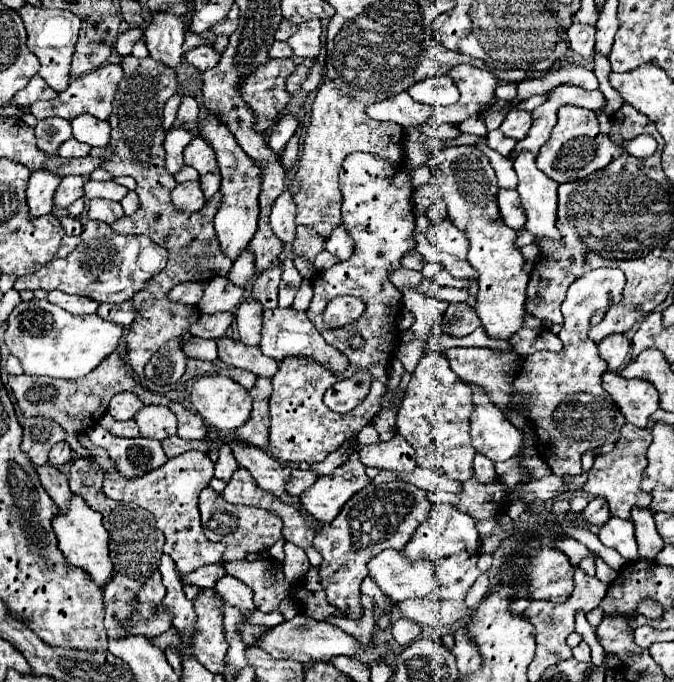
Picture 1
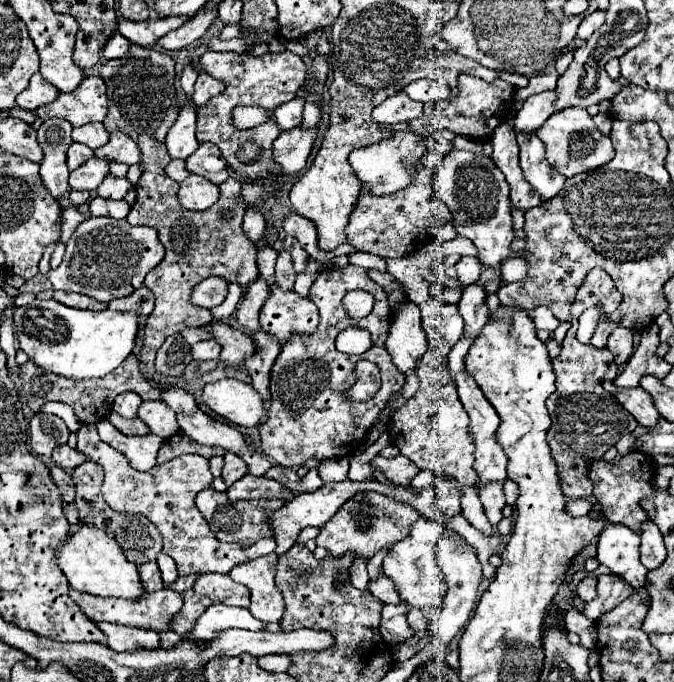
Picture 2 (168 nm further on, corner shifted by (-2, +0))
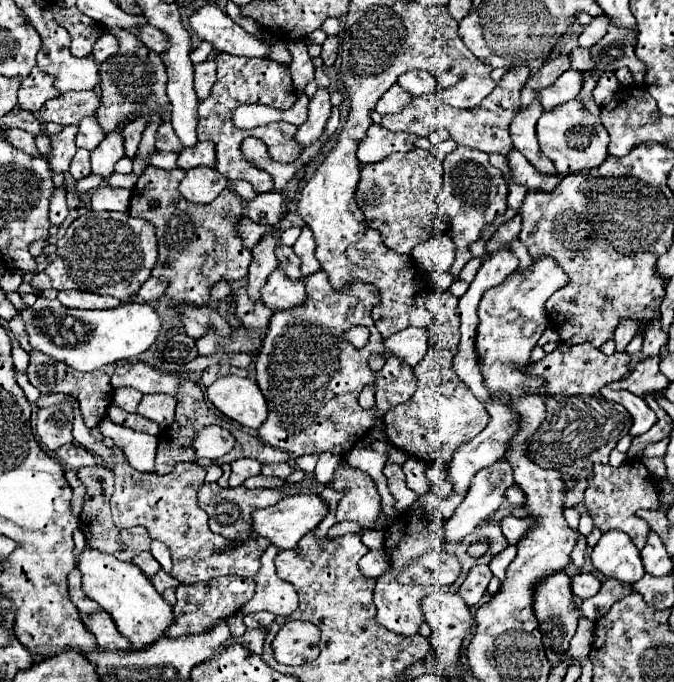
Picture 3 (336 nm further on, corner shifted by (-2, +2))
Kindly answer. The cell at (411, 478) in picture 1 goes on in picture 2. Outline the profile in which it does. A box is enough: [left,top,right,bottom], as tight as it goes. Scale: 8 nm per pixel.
[460,487,494,535]

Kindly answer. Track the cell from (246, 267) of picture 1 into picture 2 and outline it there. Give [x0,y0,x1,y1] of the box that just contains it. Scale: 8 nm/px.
[242,209,266,245]

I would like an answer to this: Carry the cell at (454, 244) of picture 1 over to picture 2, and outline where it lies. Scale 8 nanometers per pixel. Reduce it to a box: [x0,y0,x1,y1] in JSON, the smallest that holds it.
[456,257,482,287]

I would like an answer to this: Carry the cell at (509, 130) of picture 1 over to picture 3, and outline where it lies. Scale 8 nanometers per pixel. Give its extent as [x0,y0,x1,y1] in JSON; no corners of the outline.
[538,69,582,111]

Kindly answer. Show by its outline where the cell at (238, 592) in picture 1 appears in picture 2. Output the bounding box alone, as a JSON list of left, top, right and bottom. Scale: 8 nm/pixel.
[172,573,250,637]

